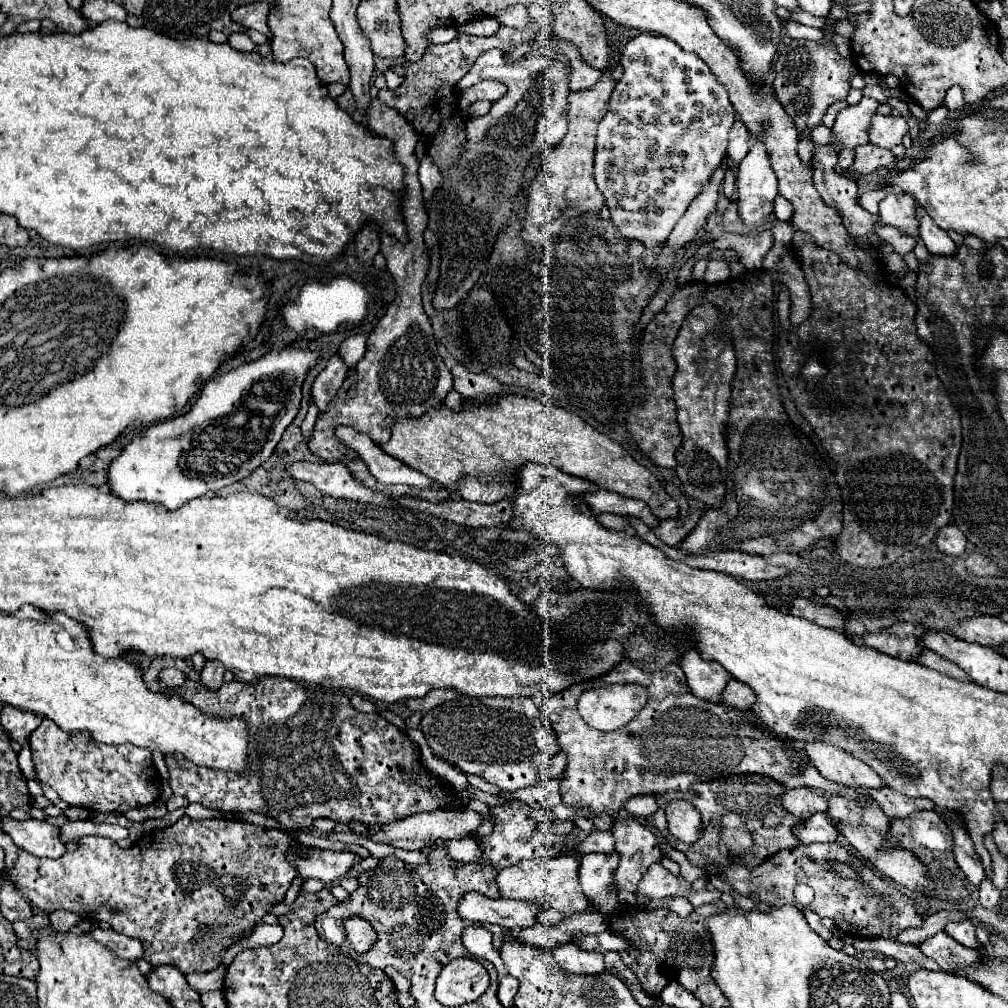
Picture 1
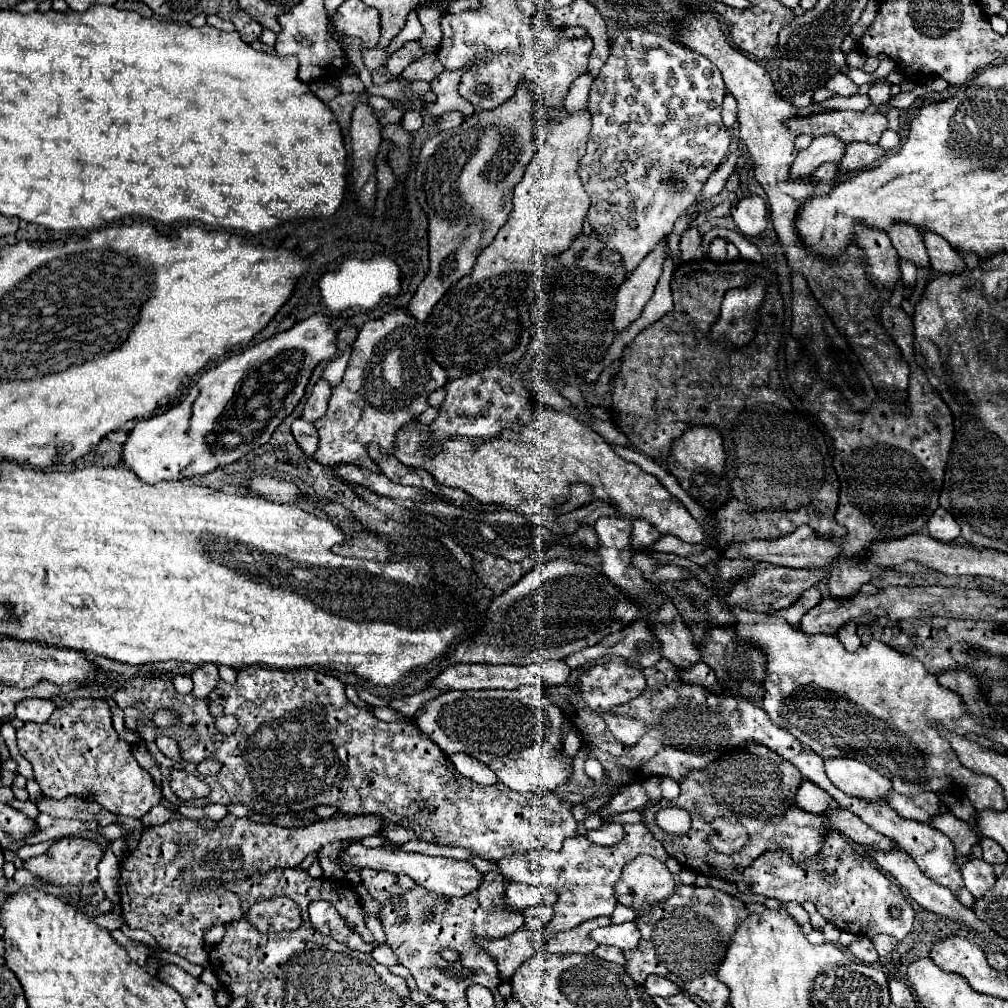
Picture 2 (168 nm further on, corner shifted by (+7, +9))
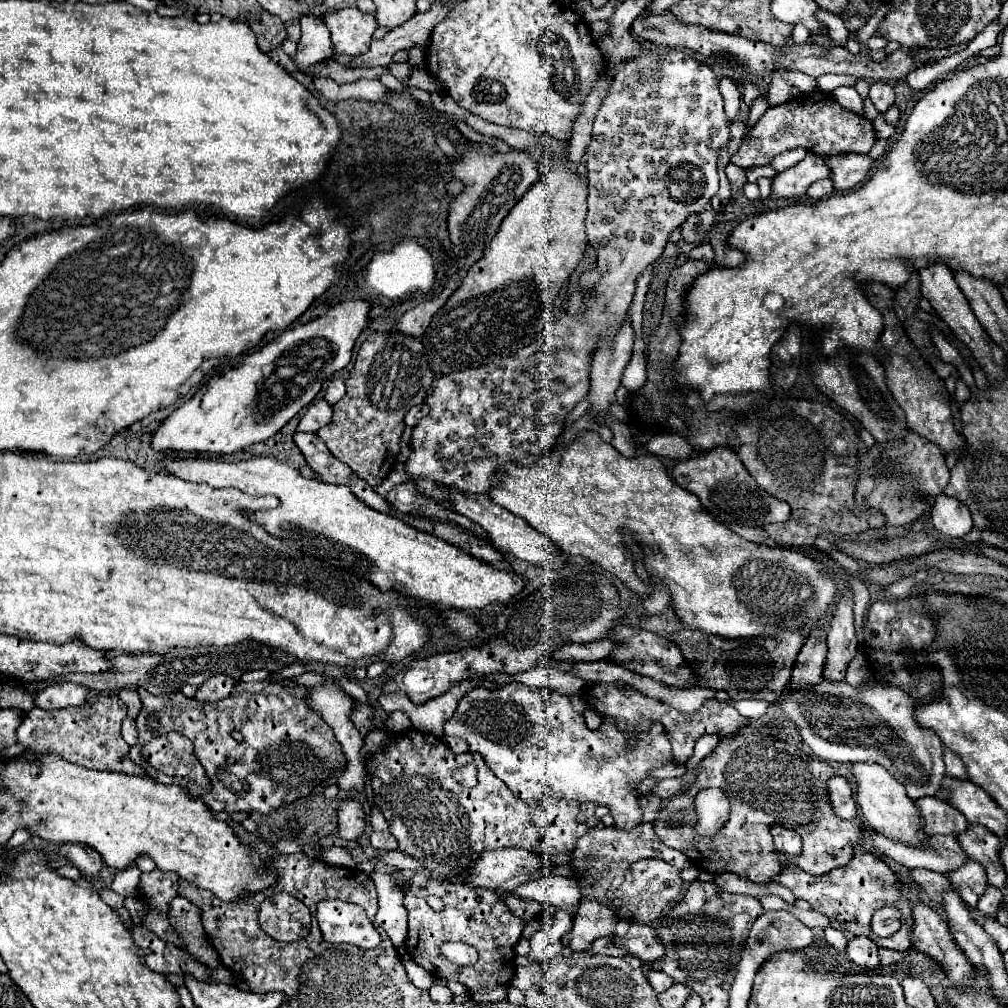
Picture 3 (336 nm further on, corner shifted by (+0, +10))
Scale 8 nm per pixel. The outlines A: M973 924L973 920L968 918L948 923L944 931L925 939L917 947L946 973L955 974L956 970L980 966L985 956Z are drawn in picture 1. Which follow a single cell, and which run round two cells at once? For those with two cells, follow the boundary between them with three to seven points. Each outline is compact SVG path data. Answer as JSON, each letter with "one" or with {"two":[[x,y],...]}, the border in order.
{"A":{"two":[[943,931],[961,944],[982,952]]}}

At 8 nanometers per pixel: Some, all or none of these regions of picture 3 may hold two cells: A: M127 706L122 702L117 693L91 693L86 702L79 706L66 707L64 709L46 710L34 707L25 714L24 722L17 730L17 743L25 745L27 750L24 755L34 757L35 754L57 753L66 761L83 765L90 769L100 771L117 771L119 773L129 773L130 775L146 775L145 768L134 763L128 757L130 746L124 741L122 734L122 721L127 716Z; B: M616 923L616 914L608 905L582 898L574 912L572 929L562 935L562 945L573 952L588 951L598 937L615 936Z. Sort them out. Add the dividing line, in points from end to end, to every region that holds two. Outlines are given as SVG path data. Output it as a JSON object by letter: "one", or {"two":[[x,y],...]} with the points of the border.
{"A":"one","B":"one"}

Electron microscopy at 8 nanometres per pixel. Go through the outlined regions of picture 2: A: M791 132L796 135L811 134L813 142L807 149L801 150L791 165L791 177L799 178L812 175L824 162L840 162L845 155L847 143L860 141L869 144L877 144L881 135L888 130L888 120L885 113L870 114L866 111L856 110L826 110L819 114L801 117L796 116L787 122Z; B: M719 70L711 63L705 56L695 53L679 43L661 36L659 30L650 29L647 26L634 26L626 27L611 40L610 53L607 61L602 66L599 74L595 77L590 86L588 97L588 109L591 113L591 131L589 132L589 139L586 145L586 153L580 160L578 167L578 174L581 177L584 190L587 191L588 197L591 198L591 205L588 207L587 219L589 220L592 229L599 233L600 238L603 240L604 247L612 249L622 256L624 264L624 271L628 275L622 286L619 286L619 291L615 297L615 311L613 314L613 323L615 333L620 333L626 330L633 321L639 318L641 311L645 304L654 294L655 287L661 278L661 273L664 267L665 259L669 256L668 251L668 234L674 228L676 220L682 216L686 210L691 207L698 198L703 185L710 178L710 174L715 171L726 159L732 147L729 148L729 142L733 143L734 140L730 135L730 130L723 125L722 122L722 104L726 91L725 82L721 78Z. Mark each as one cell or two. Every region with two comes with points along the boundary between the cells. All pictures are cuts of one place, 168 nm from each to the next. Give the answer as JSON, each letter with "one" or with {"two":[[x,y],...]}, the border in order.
{"A":{"two":[[814,137],[822,133],[832,133],[846,143]]},"B":{"two":[[667,237],[665,236],[628,273]]}}

